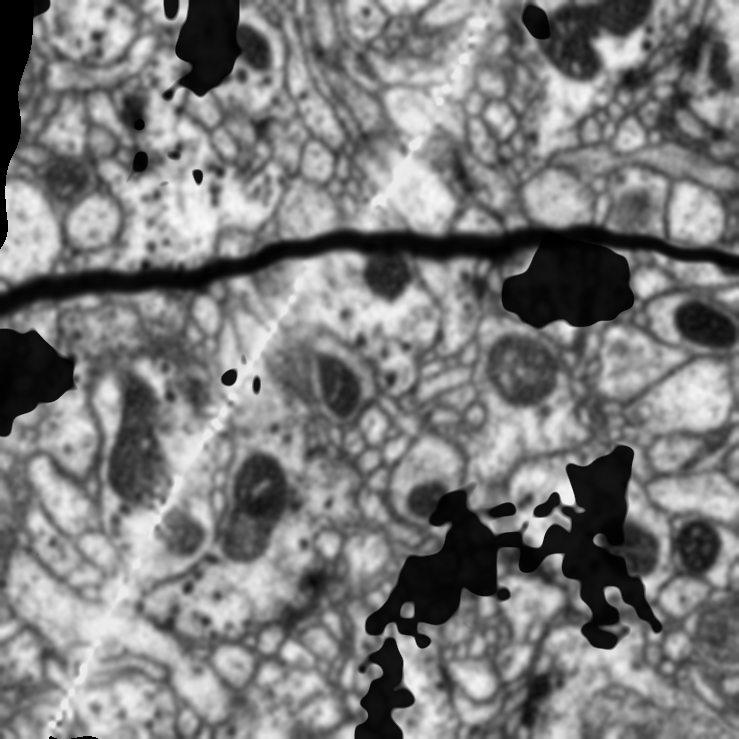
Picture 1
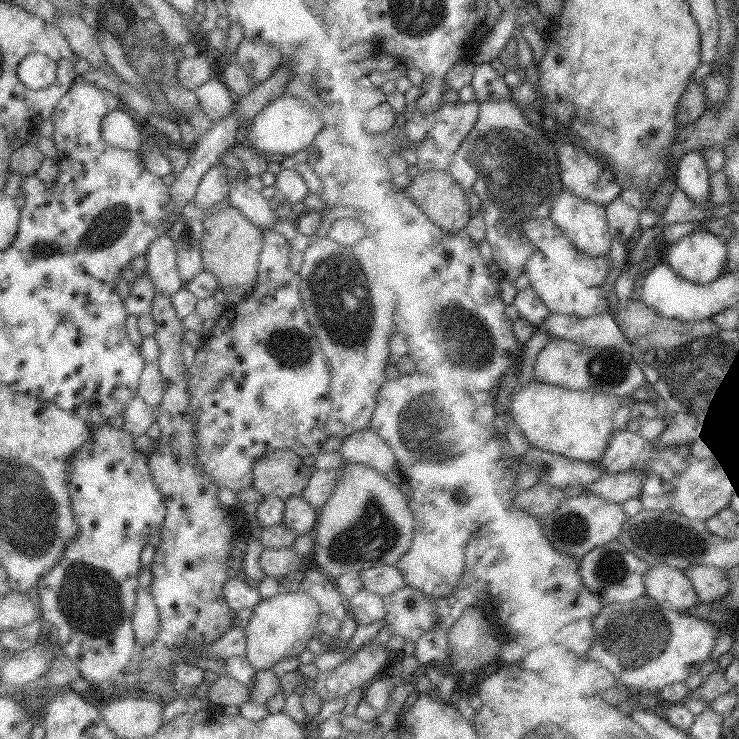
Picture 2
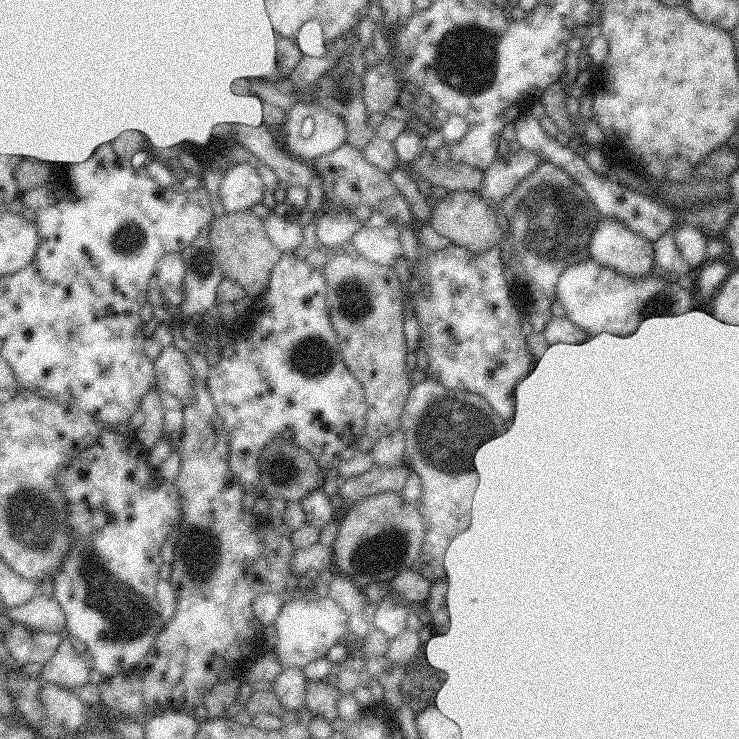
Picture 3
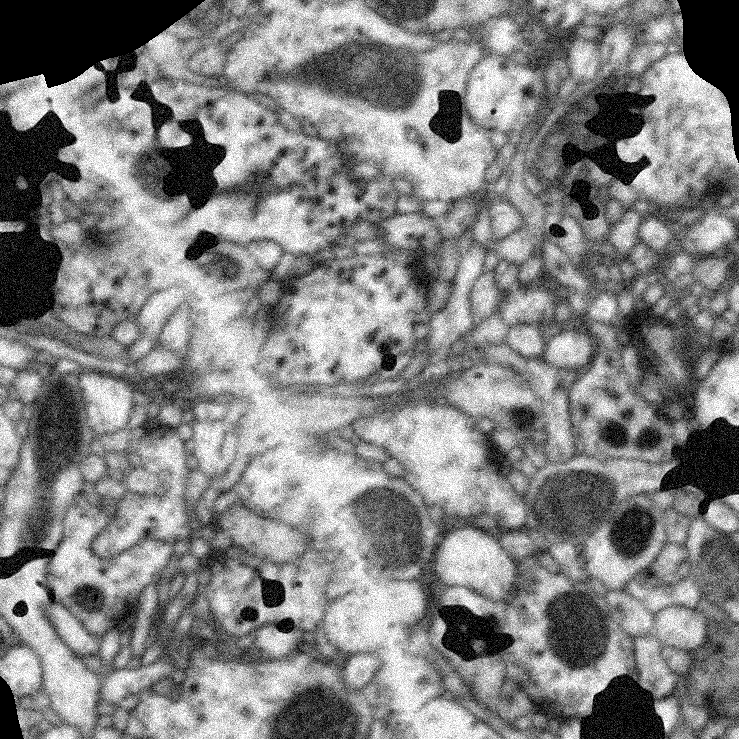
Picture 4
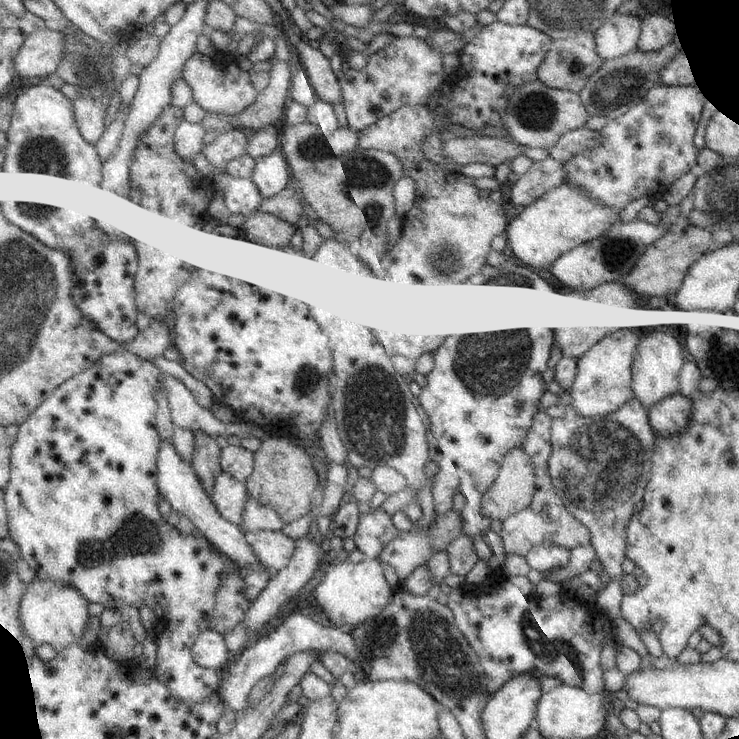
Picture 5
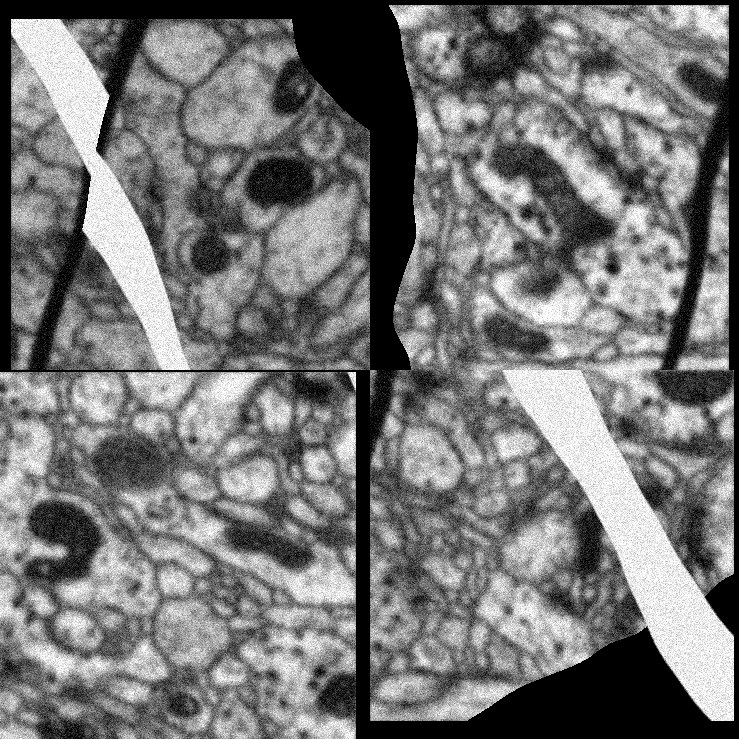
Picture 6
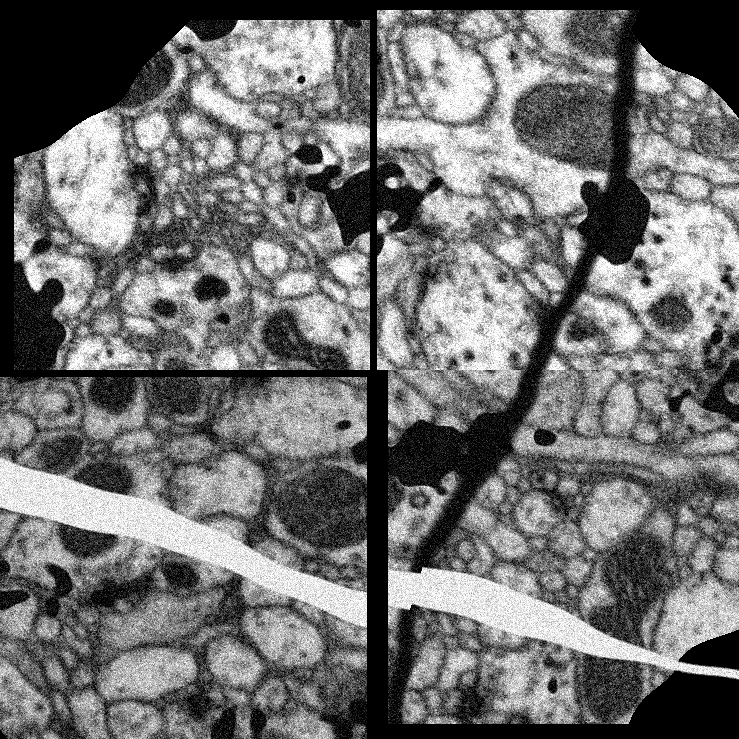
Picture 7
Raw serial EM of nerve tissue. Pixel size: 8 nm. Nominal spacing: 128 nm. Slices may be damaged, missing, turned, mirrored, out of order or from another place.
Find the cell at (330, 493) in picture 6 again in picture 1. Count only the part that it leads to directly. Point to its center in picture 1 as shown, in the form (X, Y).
(486, 146)

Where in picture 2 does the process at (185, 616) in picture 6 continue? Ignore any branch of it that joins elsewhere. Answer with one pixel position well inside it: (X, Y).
(233, 244)

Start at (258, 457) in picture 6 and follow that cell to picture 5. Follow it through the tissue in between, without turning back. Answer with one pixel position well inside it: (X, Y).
(349, 594)

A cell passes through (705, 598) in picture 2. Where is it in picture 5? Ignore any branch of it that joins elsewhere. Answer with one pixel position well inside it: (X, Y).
(657, 31)

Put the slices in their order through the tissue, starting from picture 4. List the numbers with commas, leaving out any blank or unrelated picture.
4, 7, 5, 2, 3, 1, 6

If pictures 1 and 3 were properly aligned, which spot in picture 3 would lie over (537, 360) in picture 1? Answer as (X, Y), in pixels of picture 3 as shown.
(472, 426)

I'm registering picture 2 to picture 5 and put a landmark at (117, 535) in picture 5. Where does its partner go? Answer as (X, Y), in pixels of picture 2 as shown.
(61, 259)

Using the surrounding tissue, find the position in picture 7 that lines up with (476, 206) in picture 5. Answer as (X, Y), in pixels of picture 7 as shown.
(237, 416)

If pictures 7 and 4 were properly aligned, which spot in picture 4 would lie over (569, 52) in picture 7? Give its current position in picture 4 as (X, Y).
(417, 10)

